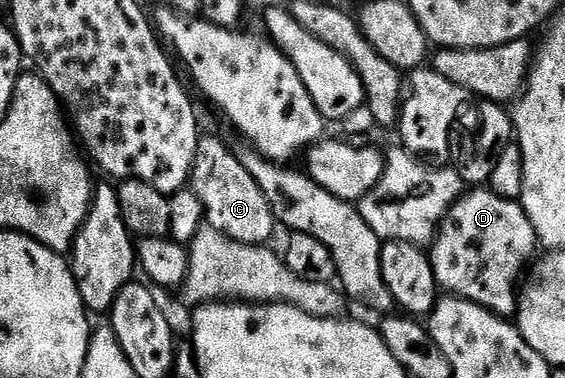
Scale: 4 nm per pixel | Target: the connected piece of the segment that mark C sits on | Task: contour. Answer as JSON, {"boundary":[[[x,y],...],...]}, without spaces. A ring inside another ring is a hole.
{"boundary":[[[206,134],[199,138],[188,187],[189,190],[196,193],[196,197],[200,197],[206,214],[205,222],[209,226],[226,234],[232,241],[242,242],[246,246],[266,245],[271,242],[269,239],[274,235],[276,220],[273,209],[268,205],[268,197],[264,197],[260,185],[256,185],[256,181],[252,181],[252,173],[248,173],[248,169],[244,169],[244,165],[240,165],[237,154],[226,148],[224,140]]]}

